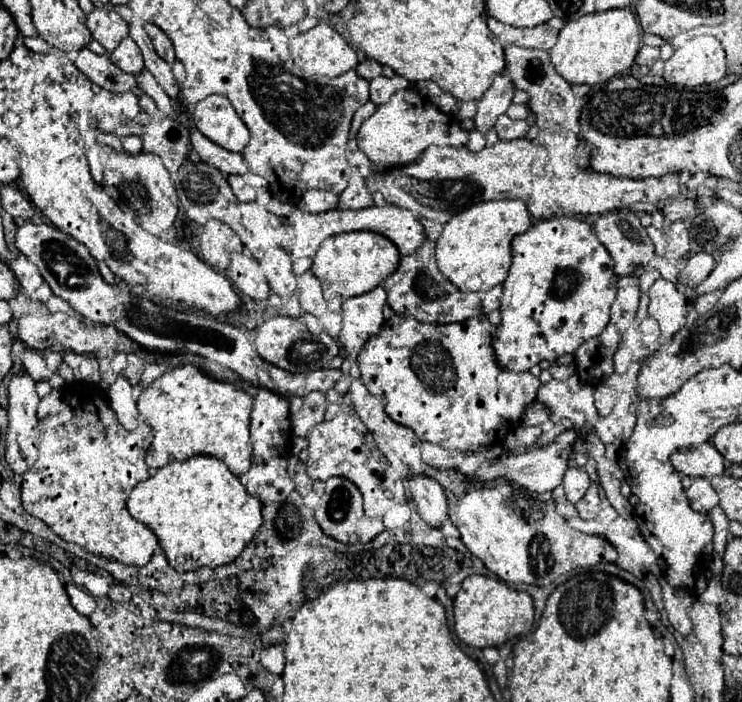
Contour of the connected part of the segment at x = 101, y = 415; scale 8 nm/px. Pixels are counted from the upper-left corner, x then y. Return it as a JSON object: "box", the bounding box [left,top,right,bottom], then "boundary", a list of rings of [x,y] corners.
{"box":[22,397,158,567],"boundary":[[[68,397],[58,415],[46,417],[40,423],[40,431],[40,457],[36,465],[22,475],[24,509],[32,517],[42,519],[58,537],[68,543],[80,545],[92,555],[116,559],[126,565],[144,567],[150,561],[158,541],[146,525],[132,519],[126,509],[126,497],[136,483],[144,481],[150,475],[148,465],[144,463],[144,453],[152,443],[150,427],[142,423],[138,429],[126,431],[116,423],[108,403],[104,401],[102,405],[102,397]]]}

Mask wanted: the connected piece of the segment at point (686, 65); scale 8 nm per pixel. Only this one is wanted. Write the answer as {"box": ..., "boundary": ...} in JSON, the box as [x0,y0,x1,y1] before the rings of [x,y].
{"box":[660,25,726,87],"boundary":[[[698,25],[690,31],[682,31],[674,37],[665,39],[666,43],[660,49],[660,57],[664,61],[664,79],[672,85],[680,85],[680,87],[700,87],[700,85],[714,85],[718,83],[726,69],[726,57],[724,57],[724,49],[720,45],[720,41],[710,35],[710,33],[702,33],[704,25]]]}

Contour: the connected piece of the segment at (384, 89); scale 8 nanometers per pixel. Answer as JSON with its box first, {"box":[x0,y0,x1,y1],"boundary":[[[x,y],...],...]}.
{"box":[370,75,412,105],"boundary":[[[378,75],[370,81],[370,99],[374,105],[382,105],[392,93],[412,87],[412,81],[404,75],[394,75],[392,79],[386,79],[384,75]]]}

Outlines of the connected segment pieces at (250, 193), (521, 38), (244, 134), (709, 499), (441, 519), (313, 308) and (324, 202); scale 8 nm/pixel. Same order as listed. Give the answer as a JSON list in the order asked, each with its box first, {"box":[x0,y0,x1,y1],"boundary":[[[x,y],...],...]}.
[{"box":[228,175,258,203],"boundary":[[[232,175],[228,181],[230,181],[232,189],[234,189],[234,195],[236,195],[240,201],[244,201],[244,203],[246,203],[246,201],[256,201],[256,197],[258,197],[256,189],[248,187],[246,181],[242,179],[242,175]]]},{"box":[500,17,564,49],"boundary":[[[552,17],[550,21],[538,25],[538,27],[506,27],[506,31],[500,35],[502,45],[516,43],[528,49],[552,49],[558,37],[558,31],[564,27],[564,21],[558,17]]]},{"box":[194,95,250,153],"boundary":[[[210,95],[194,107],[196,129],[216,145],[242,153],[250,141],[250,131],[234,111],[232,103],[222,95]]]},{"box":[686,477,718,513],"boundary":[[[694,477],[692,485],[690,485],[690,489],[686,493],[688,493],[690,507],[694,511],[698,511],[698,513],[708,513],[712,507],[718,505],[718,493],[712,489],[708,479]]]},{"box":[404,475,450,529],"boundary":[[[424,475],[404,483],[426,523],[434,529],[442,529],[442,525],[450,521],[450,497],[444,487]]]},{"box":[298,273,328,317],"boundary":[[[304,273],[298,277],[298,291],[300,291],[300,303],[304,313],[322,317],[328,311],[328,303],[322,297],[320,281],[312,273]]]},{"box":[296,189,338,213],"boundary":[[[310,189],[298,199],[296,205],[302,211],[308,211],[308,213],[322,213],[322,211],[328,211],[328,209],[336,207],[336,203],[338,203],[338,195],[334,191]]]}]

